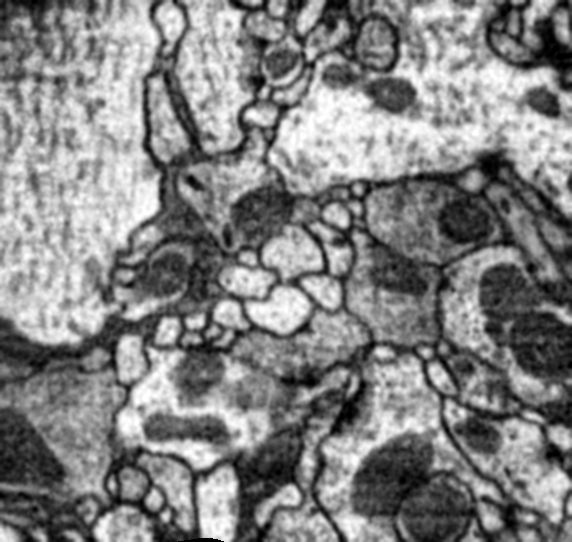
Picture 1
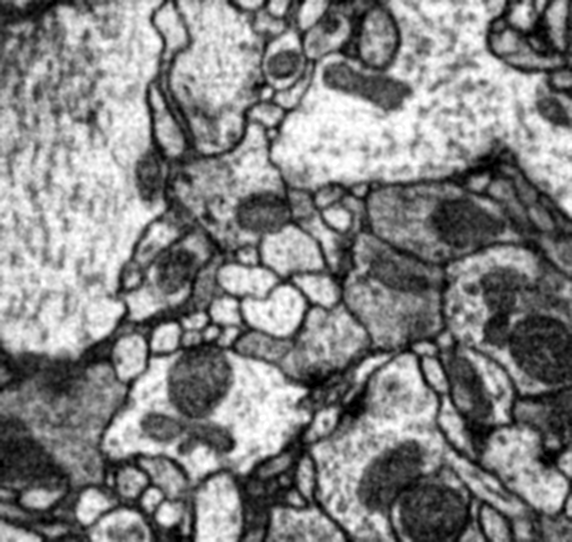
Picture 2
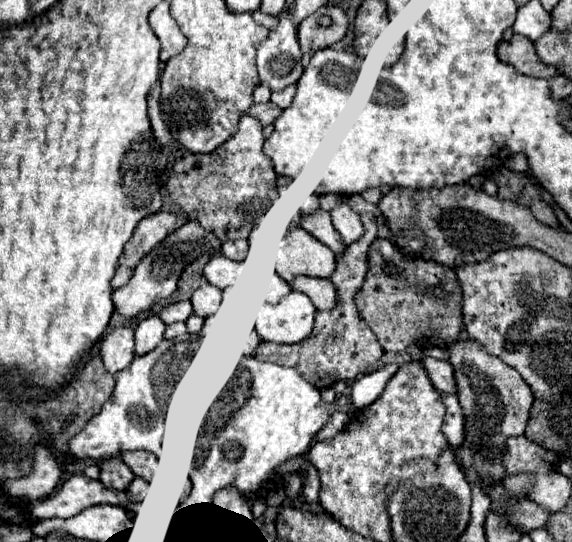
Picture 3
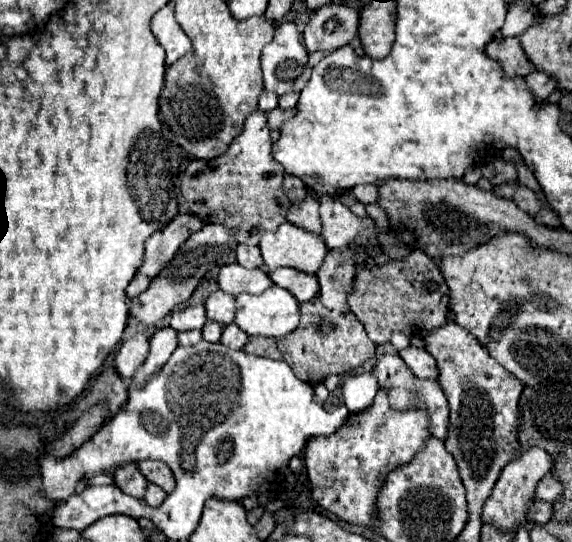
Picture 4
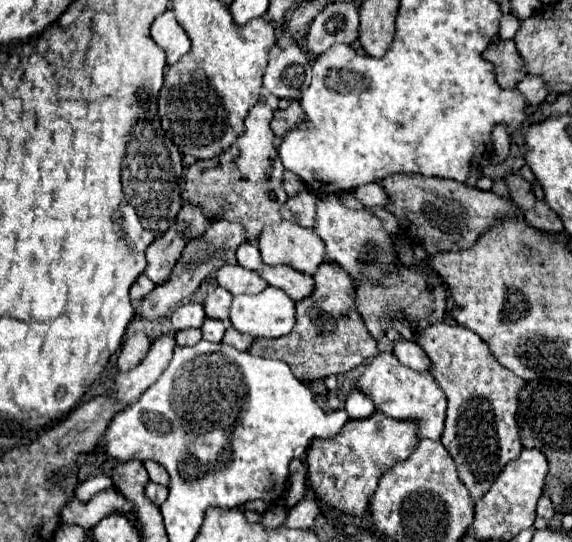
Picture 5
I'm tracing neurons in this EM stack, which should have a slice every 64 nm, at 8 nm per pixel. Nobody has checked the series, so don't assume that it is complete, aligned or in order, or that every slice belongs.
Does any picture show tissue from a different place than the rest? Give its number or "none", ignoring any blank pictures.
none

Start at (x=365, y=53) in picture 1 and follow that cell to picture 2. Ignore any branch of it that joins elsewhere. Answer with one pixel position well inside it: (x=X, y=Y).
(x=376, y=47)

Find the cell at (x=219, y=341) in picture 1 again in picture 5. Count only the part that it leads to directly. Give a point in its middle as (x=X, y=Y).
(x=241, y=342)

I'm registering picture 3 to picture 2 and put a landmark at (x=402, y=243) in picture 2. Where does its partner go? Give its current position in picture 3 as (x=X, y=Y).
(x=413, y=248)

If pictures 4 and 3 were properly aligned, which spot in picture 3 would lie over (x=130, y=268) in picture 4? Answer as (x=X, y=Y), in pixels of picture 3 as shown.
(x=116, y=261)

